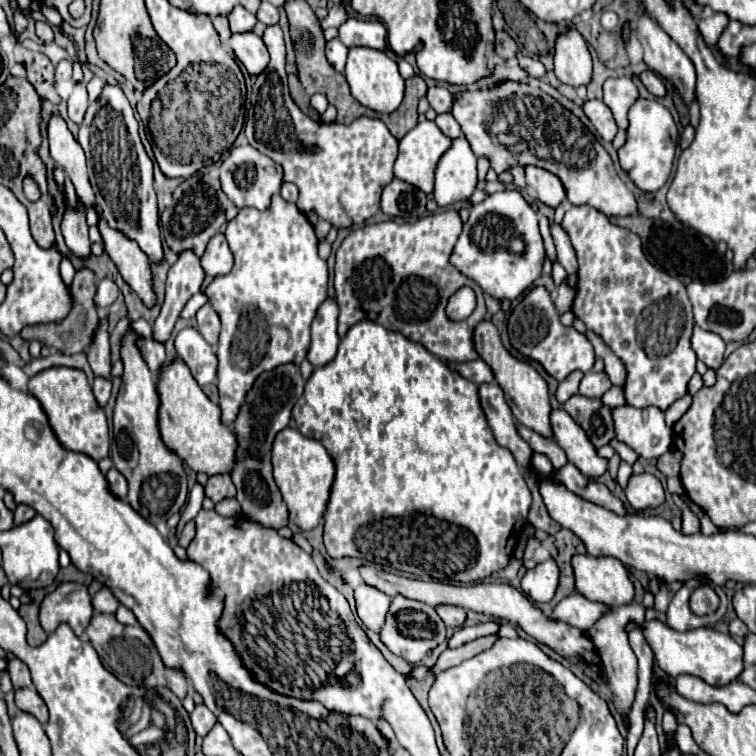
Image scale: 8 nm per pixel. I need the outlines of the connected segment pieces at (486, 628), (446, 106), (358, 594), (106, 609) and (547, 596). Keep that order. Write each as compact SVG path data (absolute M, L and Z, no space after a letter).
M485 622L485 624L477 624L477 626L471 626L471 628L461 628L453 634L453 638L449 640L449 648L457 648L457 646L463 646L467 642L473 642L477 638L483 638L483 636L489 636L493 632L497 632L499 624L495 622Z
M433 86L433 88L429 88L427 100L429 100L431 108L433 108L437 114L451 112L451 106L453 106L453 94L451 94L447 88L443 88L443 86Z
M361 584L355 588L355 602L357 602L357 616L361 618L361 622L369 630L379 632L379 628L383 626L383 620L387 616L391 598L385 592L377 590L375 586Z
M101 588L95 596L93 596L93 608L97 612L103 612L103 614L113 614L119 606L119 600L113 596L113 592L109 588Z
M553 558L539 562L521 578L521 590L535 602L549 602L559 584L559 566Z

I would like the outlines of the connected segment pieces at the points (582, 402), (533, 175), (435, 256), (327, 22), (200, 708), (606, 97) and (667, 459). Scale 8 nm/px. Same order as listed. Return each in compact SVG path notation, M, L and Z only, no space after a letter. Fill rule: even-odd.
M575 394L563 404L563 410L575 418L575 422L587 432L589 440L597 448L609 444L615 438L611 408L605 406L601 398L585 398Z
M525 166L525 178L527 178L529 192L537 200L541 200L543 204L547 204L551 208L557 208L565 200L565 196L567 196L561 180L555 174L543 170L543 168Z
M441 210L415 221L390 219L381 224L367 224L351 230L351 234L339 246L337 262L335 262L335 298L339 304L339 336L343 338L345 332L361 320L373 320L391 332L399 332L405 338L423 344L431 354L443 360L461 364L479 358L473 344L473 330L485 318L483 292L471 278L461 274L449 262L457 238L461 234L461 226L463 224L459 218L459 210ZM463 286L477 290L477 308L469 318L461 322L453 322L447 318L445 306L447 300Z
M335 4L331 10L329 10L329 16L321 22L321 26L323 28L329 28L329 26L341 26L345 20L347 20L349 16L347 16L347 10L341 6L341 4Z
M197 704L195 710L191 712L191 722L193 722L195 734L197 736L205 736L213 728L217 718L215 718L215 714L205 704Z
M627 76L607 78L603 84L603 102L613 112L613 118L621 130L627 128L627 112L637 98L639 90Z
M675 450L675 452L667 452L663 454L659 460L657 460L657 466L659 470L667 476L667 478L677 478L679 476L679 466L681 466L681 452Z

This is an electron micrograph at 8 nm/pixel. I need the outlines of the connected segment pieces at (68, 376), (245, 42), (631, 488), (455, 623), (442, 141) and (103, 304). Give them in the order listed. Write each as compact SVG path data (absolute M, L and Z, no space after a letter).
M47 368L29 380L29 394L39 400L43 412L47 414L49 426L63 448L87 454L95 462L107 458L109 454L107 416L105 410L97 404L83 370Z
M253 32L233 34L229 44L249 74L259 76L261 72L265 72L265 68L269 64L269 52L257 34L253 34Z
M639 474L639 476L631 476L625 496L631 504L633 510L637 512L645 512L647 508L659 508L665 502L665 490L659 482L659 478L655 478L653 474Z
M439 606L435 608L441 616L441 620L447 624L447 626L453 626L453 628L461 628L465 624L465 610L463 608L451 608L451 606Z
M419 122L399 142L395 178L417 186L425 194L431 194L437 162L449 150L449 146L451 138L447 138L435 122Z
M109 278L101 280L97 284L97 294L95 294L95 306L97 306L97 310L99 312L107 310L115 302L117 296L119 296L119 288L115 286L115 282L109 280Z

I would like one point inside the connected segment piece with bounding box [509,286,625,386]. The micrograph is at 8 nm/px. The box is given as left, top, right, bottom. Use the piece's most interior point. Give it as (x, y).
(560, 350)

